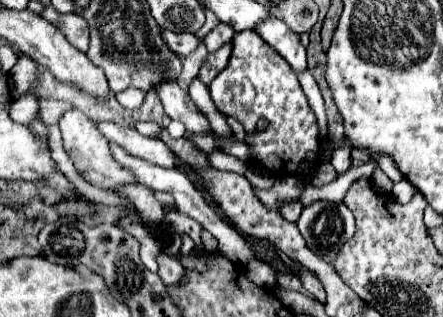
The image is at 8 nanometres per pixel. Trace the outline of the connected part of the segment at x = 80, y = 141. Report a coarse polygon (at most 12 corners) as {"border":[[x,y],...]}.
{"border":[[79,110],[63,114],[63,148],[97,188],[137,184]]}

